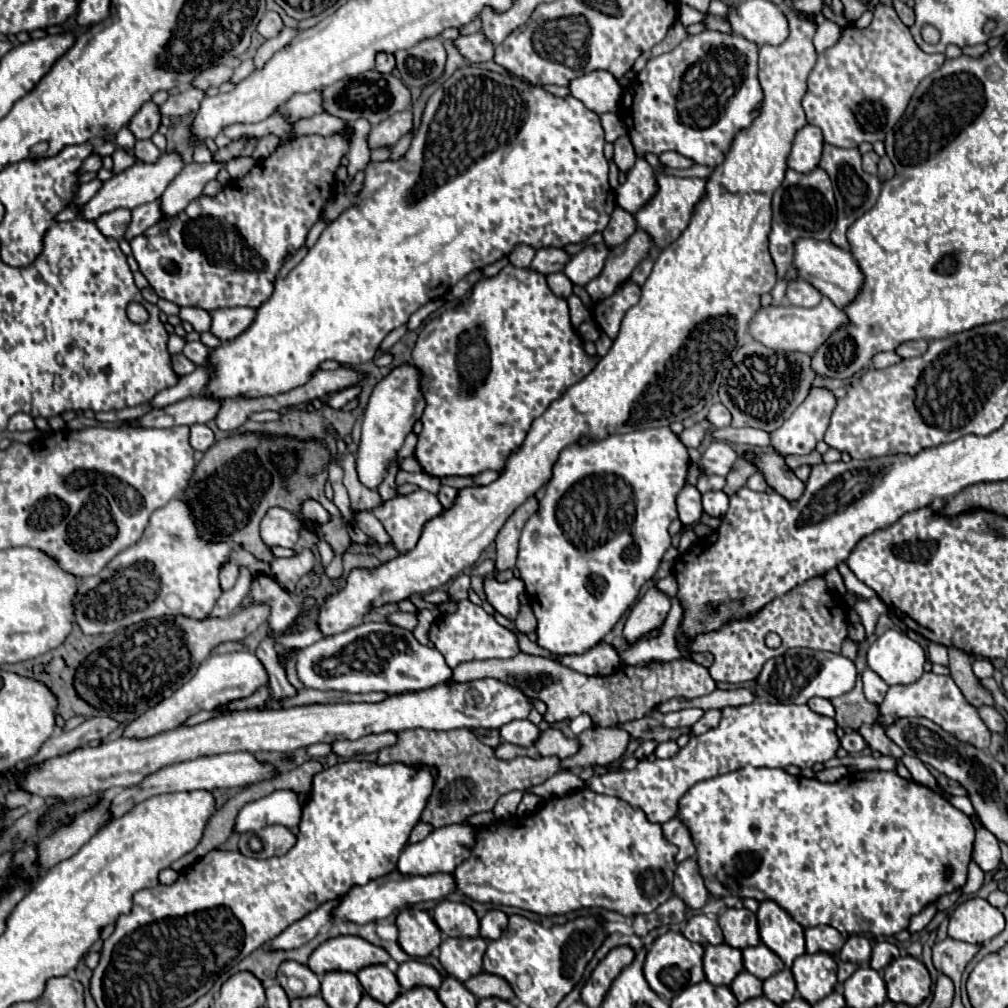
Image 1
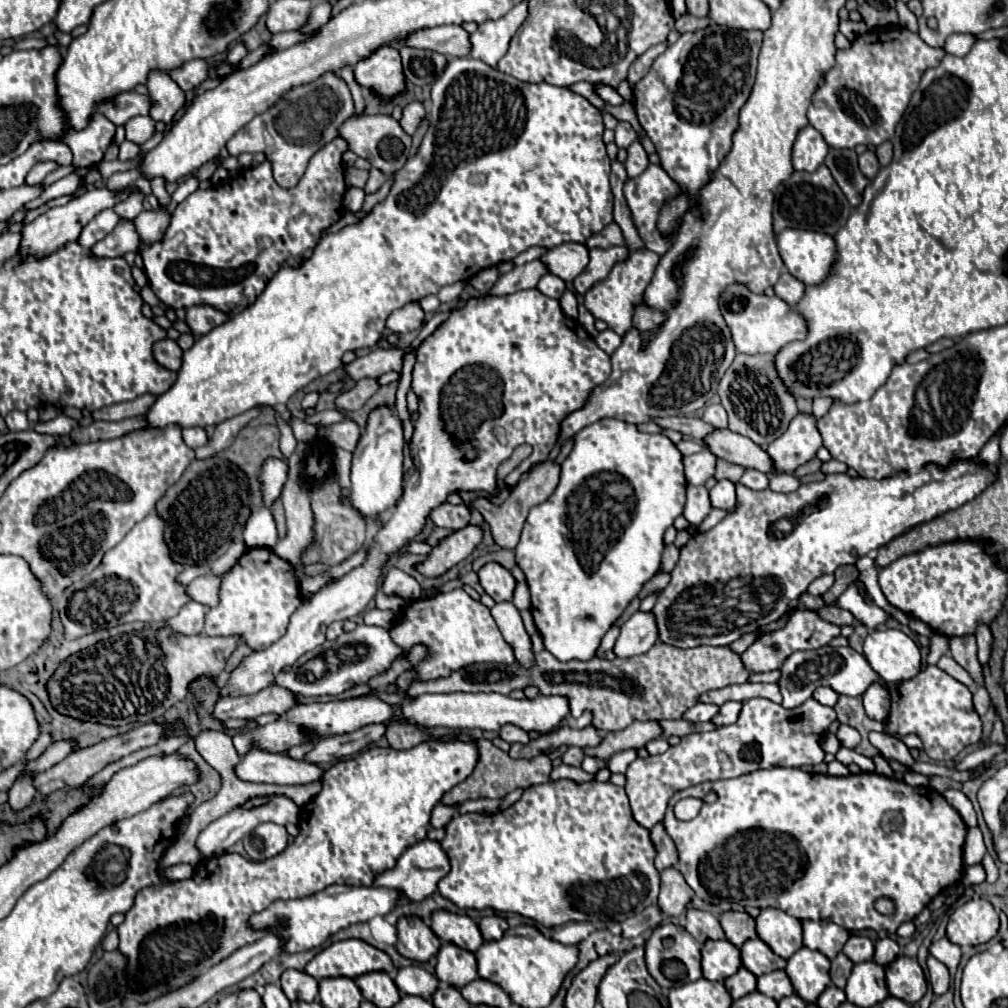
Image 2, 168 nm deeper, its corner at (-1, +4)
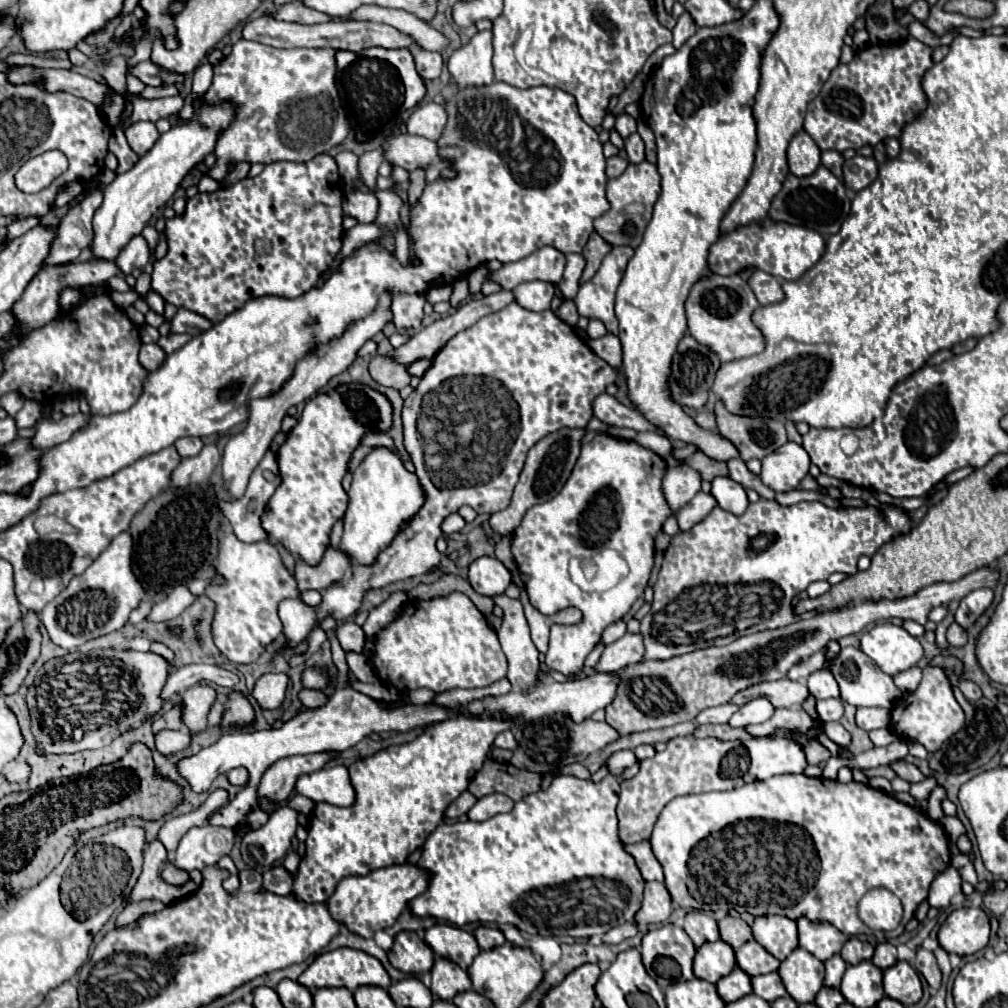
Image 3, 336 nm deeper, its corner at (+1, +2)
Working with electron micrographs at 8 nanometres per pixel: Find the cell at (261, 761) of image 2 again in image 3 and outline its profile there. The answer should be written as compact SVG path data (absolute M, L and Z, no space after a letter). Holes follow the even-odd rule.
M346 766L322 768L298 778L296 792L308 796L314 802L328 802L340 808L352 806L352 802L356 800L356 792L352 790Z

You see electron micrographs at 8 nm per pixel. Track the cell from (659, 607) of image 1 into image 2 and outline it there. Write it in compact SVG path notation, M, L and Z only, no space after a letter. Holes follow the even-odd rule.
M636 612L622 624L614 652L620 658L644 654L658 640L658 626L654 624L654 612Z

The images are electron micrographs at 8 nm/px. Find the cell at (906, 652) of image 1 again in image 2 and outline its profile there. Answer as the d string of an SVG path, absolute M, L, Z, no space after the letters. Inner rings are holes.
M878 628L870 632L864 640L864 656L886 684L910 680L920 672L920 650L900 630Z

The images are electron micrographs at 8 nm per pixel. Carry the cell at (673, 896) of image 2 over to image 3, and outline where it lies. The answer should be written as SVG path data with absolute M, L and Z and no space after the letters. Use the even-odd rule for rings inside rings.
M646 882L642 908L636 912L634 924L644 926L666 922L670 912L672 912L672 900L666 886L662 882Z

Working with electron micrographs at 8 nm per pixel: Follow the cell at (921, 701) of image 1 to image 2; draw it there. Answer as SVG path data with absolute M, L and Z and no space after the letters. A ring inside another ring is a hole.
M928 666L918 676L900 684L890 684L890 716L884 720L884 732L890 734L918 734L924 742L924 750L932 760L952 760L966 746L978 744L984 736L982 720L972 704L972 692L962 682L938 666Z

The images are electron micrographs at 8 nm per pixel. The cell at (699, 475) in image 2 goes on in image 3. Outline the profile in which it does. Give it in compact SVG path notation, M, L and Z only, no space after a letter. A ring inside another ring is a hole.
M676 466L668 468L662 478L662 494L676 514L684 504L688 504L696 492L700 492L700 474L690 466Z

